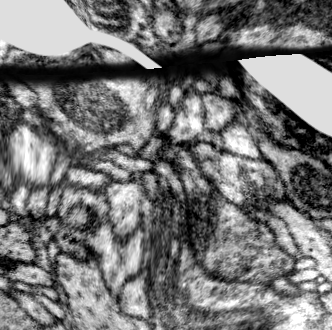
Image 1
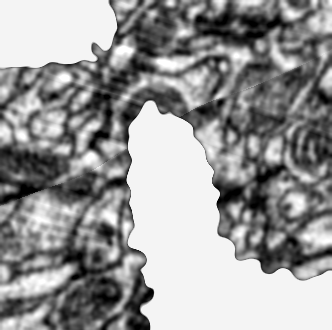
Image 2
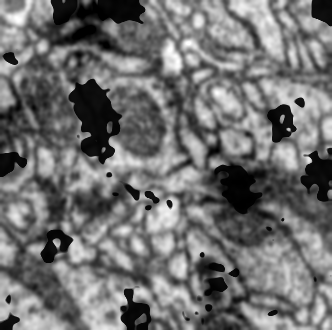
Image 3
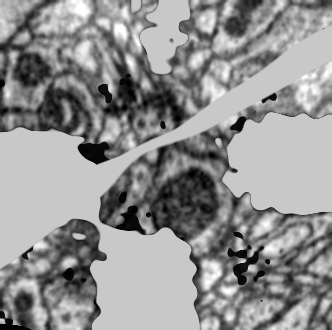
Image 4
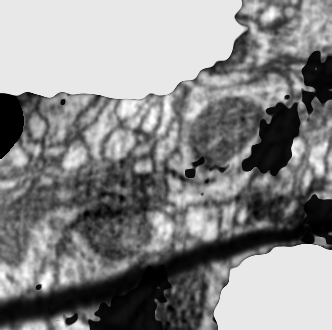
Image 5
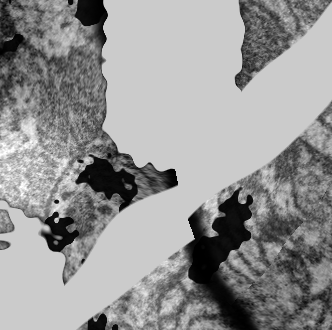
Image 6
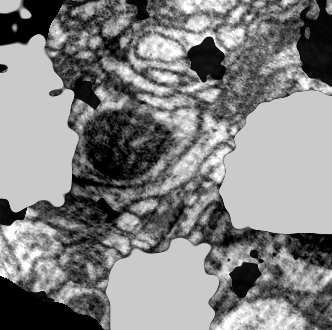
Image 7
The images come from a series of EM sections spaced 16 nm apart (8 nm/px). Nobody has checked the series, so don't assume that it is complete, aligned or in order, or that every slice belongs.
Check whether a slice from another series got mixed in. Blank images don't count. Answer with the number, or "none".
6

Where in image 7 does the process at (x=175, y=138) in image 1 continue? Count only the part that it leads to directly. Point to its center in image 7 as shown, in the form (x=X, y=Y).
(x=219, y=166)

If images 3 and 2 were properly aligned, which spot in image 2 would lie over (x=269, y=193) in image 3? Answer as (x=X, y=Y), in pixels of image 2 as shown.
(x=11, y=174)

